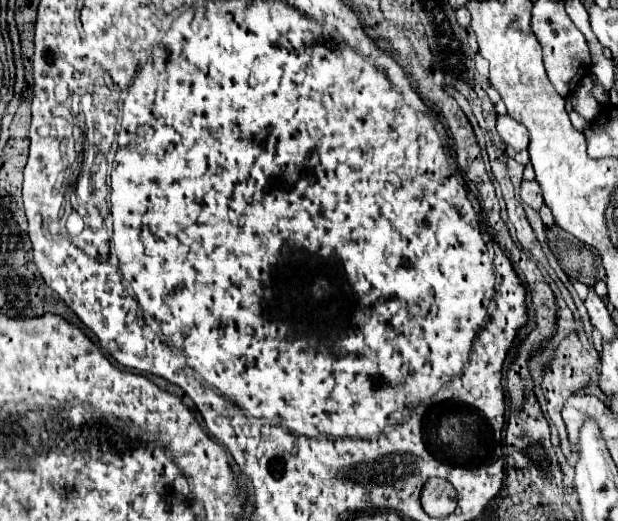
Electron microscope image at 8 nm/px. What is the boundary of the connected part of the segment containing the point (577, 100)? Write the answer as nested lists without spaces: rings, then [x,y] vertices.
[[[586,76],[582,82],[580,82],[580,86],[578,86],[578,90],[572,94],[572,106],[574,106],[574,110],[586,120],[586,122],[592,122],[594,118],[596,118],[596,114],[598,114],[598,110],[600,110],[600,104],[592,98],[592,94],[590,94],[590,90],[592,90],[592,80],[590,80],[590,76]]]

